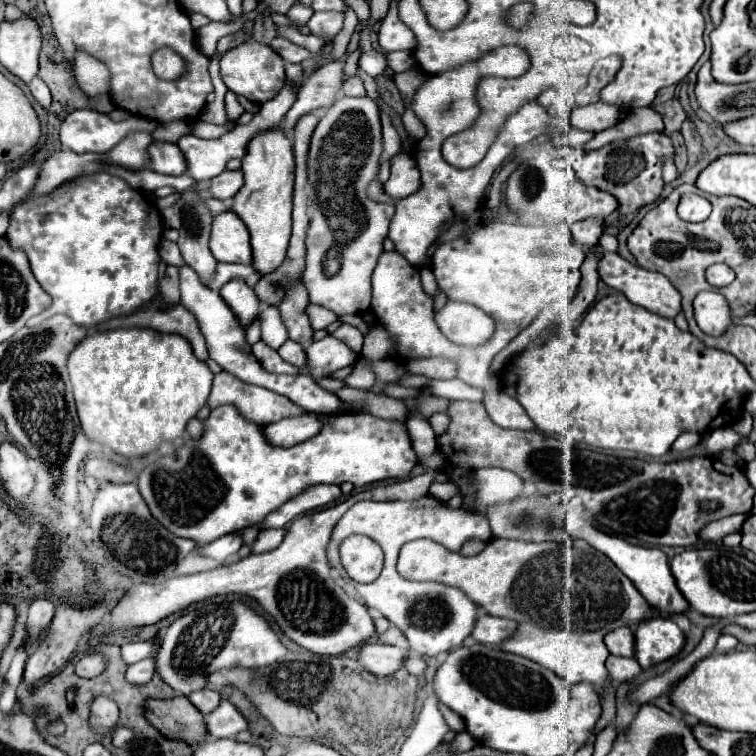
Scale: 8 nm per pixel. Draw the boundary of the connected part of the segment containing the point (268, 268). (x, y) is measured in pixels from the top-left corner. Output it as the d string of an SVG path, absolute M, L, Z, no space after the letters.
M281 126L263 130L247 142L247 154L243 158L245 186L233 198L233 210L241 216L251 234L253 268L259 276L275 272L287 254L291 236L291 206L293 206L293 178L295 158L293 142Z

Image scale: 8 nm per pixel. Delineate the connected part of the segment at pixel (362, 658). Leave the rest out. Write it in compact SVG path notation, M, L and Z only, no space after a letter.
M369 642L359 648L359 662L375 676L389 676L403 668L405 658L411 656L411 650L385 646L379 642Z

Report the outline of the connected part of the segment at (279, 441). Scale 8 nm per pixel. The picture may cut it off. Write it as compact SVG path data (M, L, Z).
M305 414L269 424L265 436L271 444L287 448L291 444L299 444L315 436L321 428L323 428L323 414Z

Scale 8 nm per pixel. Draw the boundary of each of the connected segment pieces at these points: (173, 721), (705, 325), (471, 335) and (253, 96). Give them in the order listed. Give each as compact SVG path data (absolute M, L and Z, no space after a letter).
M185 696L173 700L149 700L145 716L149 716L149 722L169 740L197 746L207 738L203 714Z
M699 292L695 298L695 320L709 336L721 336L733 324L743 324L741 318L731 316L727 298L719 292Z
M449 300L443 310L435 312L439 330L459 346L483 346L495 332L495 322L483 310L471 304Z
M249 40L227 50L221 56L221 78L231 92L241 94L251 102L263 104L281 90L281 84L285 84L285 68L283 68L281 56L273 52L273 48L269 48L267 44Z

